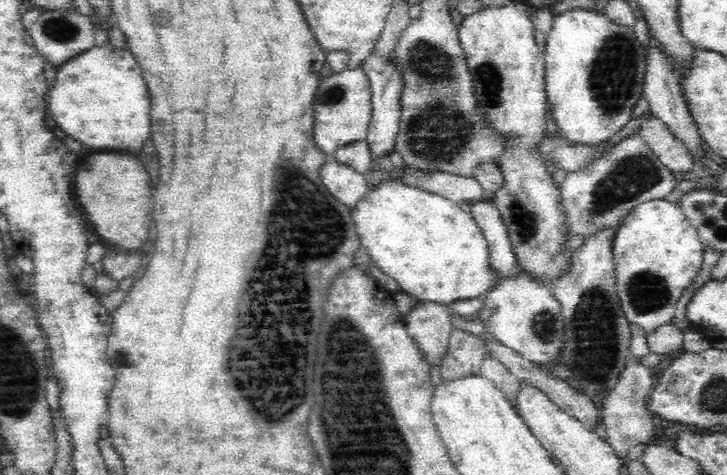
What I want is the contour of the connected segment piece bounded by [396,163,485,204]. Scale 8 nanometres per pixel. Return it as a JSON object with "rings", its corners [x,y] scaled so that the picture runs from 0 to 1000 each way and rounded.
{"rings":[[[558,343],[550,358],[545,356],[546,362],[547,385],[613,415],[631,429],[667,417],[663,411],[663,394],[652,373],[633,371],[611,358],[589,360]]]}

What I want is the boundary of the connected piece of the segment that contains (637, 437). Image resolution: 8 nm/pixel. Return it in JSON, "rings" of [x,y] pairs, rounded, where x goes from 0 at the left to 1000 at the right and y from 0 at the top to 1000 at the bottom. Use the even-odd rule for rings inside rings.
{"rings":[[[865,749],[858,779],[853,785],[850,804],[836,825],[825,863],[831,895],[828,909],[831,922],[847,945],[853,962],[858,962],[869,939],[891,933],[901,914],[900,880],[886,857],[891,829],[897,825],[900,800],[894,789],[891,768],[883,768],[879,758]]]}

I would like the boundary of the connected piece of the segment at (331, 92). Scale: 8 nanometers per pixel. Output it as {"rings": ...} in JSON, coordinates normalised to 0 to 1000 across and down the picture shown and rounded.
{"rings":[[[497,139],[443,162],[431,217],[432,299],[453,324],[472,305],[503,293],[512,248],[510,211],[510,177]]]}

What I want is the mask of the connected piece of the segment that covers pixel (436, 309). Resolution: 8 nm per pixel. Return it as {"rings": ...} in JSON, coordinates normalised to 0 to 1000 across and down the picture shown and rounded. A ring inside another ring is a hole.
{"rings":[[[579,634],[575,648],[553,665],[557,693],[589,775],[605,775],[611,762],[623,697],[619,657],[618,648]]]}

